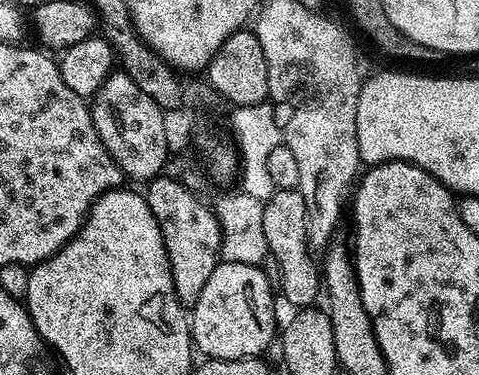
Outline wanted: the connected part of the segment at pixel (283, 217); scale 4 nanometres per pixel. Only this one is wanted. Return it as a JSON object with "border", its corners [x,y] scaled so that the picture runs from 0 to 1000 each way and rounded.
{"border":[[[620,501],[574,507],[566,525],[551,536],[549,603],[562,683],[572,688],[578,709],[582,709],[578,765],[582,771],[589,768],[591,795],[608,811],[608,824],[614,827],[649,819],[649,813],[658,808],[656,797],[660,797],[662,789],[666,797],[668,789],[668,720],[660,707],[658,685],[651,680],[643,645],[639,643],[635,528],[624,517]]]}

